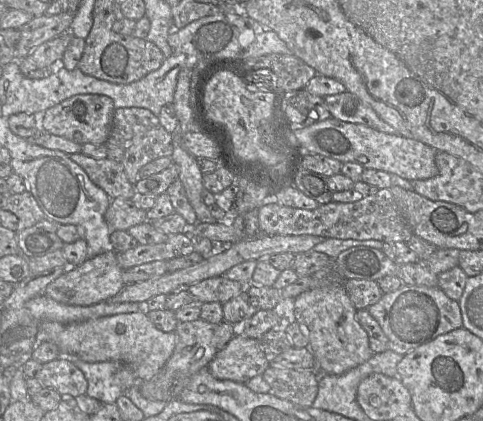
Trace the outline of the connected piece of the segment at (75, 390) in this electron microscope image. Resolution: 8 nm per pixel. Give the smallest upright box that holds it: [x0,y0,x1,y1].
[36,356,87,397]

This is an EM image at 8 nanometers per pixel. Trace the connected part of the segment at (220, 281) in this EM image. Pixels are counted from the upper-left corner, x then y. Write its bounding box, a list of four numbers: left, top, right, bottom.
[187,276,245,303]

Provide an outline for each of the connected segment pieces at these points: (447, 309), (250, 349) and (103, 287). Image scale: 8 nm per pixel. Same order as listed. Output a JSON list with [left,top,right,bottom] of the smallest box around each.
[[367,285,462,355],[208,334,269,383],[43,250,125,306]]

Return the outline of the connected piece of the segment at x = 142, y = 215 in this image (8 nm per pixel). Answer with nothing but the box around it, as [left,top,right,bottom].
[104,198,147,232]

